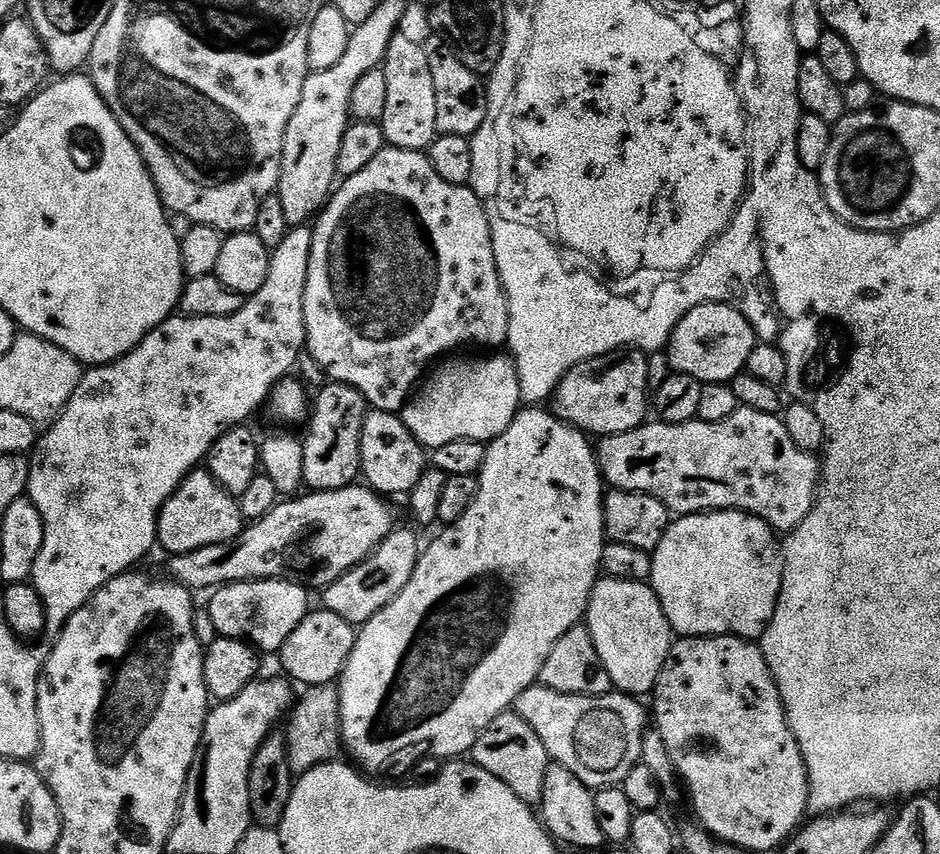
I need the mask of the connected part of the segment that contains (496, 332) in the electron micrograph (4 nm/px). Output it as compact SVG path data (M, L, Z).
M391 146L384 147L378 154L378 158L374 158L374 162L366 166L366 170L358 170L358 174L347 177L333 191L328 203L315 217L312 228L310 266L304 291L304 325L308 335L307 355L310 354L316 359L317 366L328 375L329 381L354 386L354 390L361 392L365 401L375 411L399 413L408 403L414 389L421 383L429 365L439 361L445 354L455 353L452 351L462 347L463 344L477 344L480 347L477 349L480 350L500 350L507 345L508 323L510 322L508 297L504 295L504 284L500 280L498 266L495 262L498 248L497 245L492 244L495 244L494 237L490 234L490 222L484 204L471 187L454 186L438 178L438 170L434 170L434 166L424 152L411 152Z

